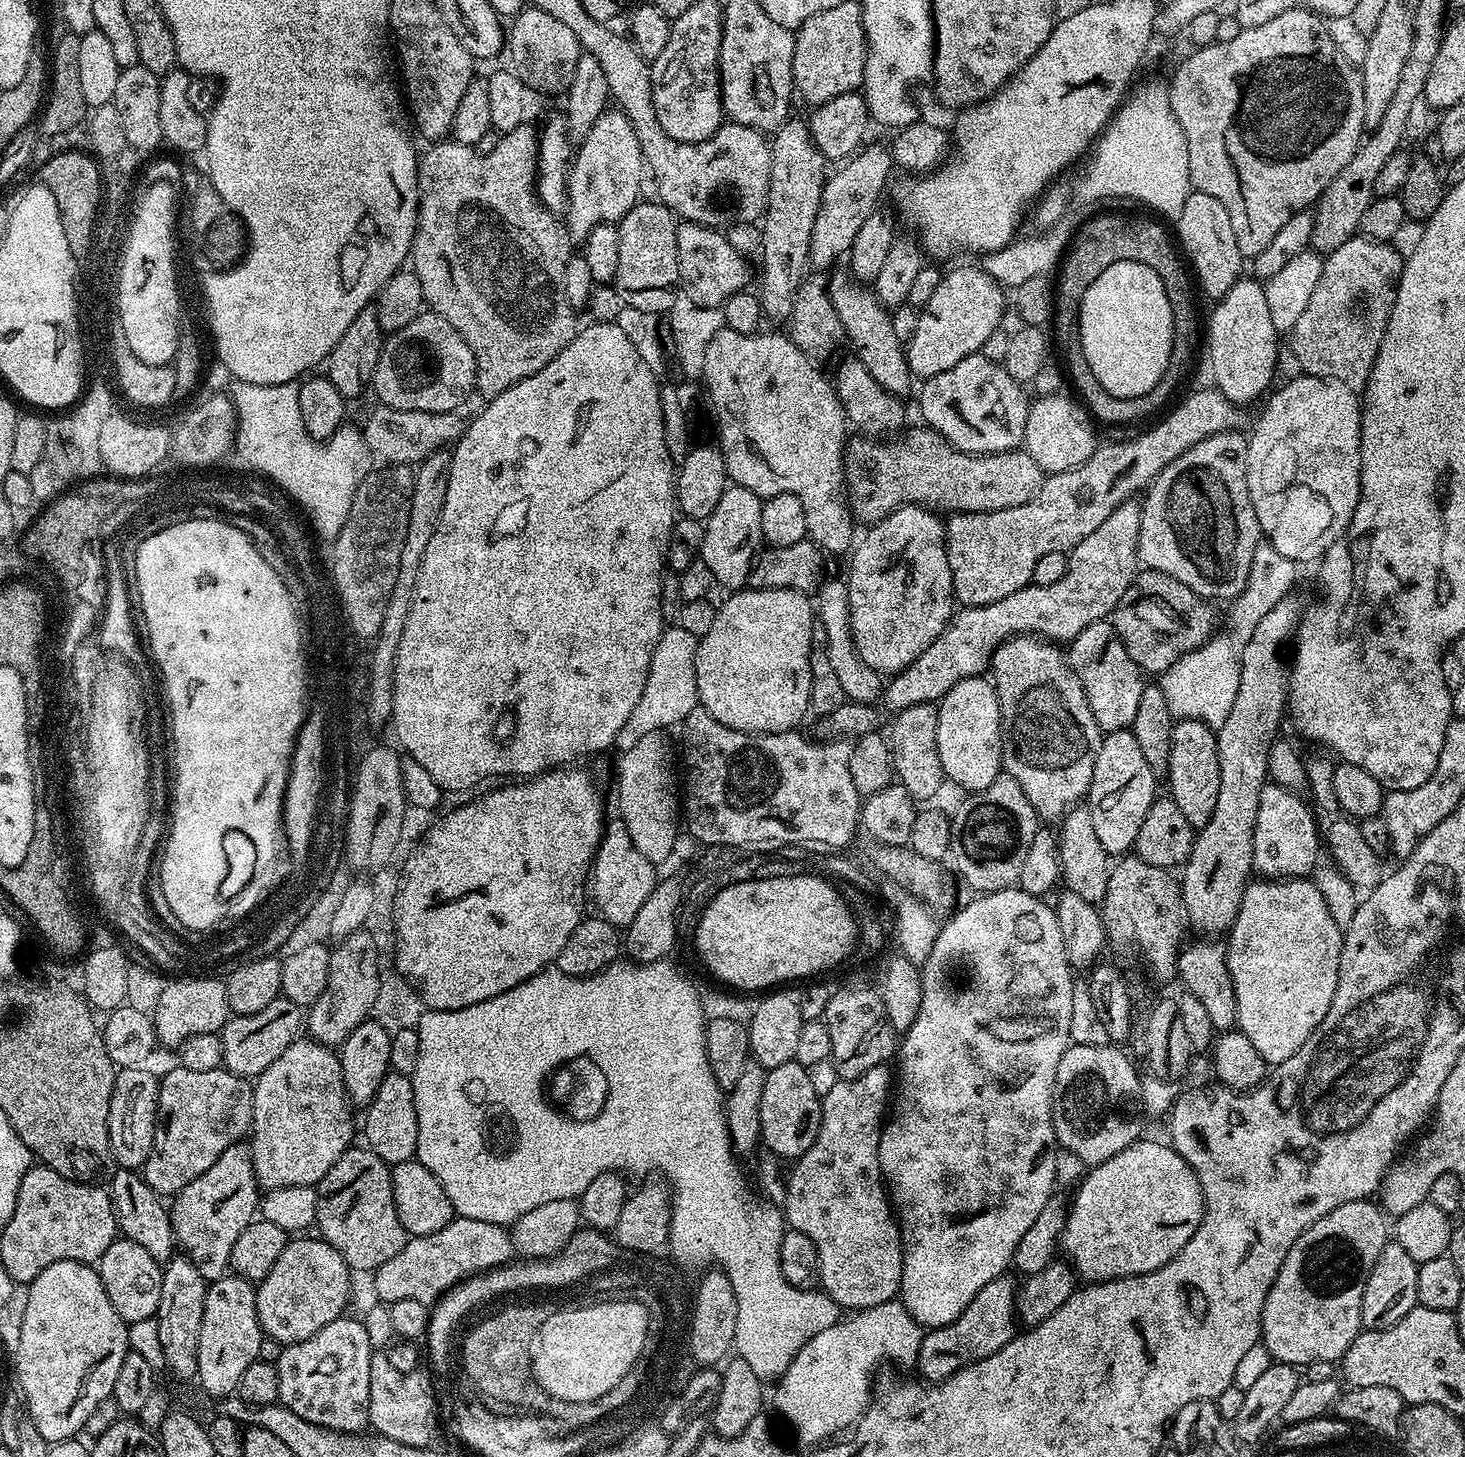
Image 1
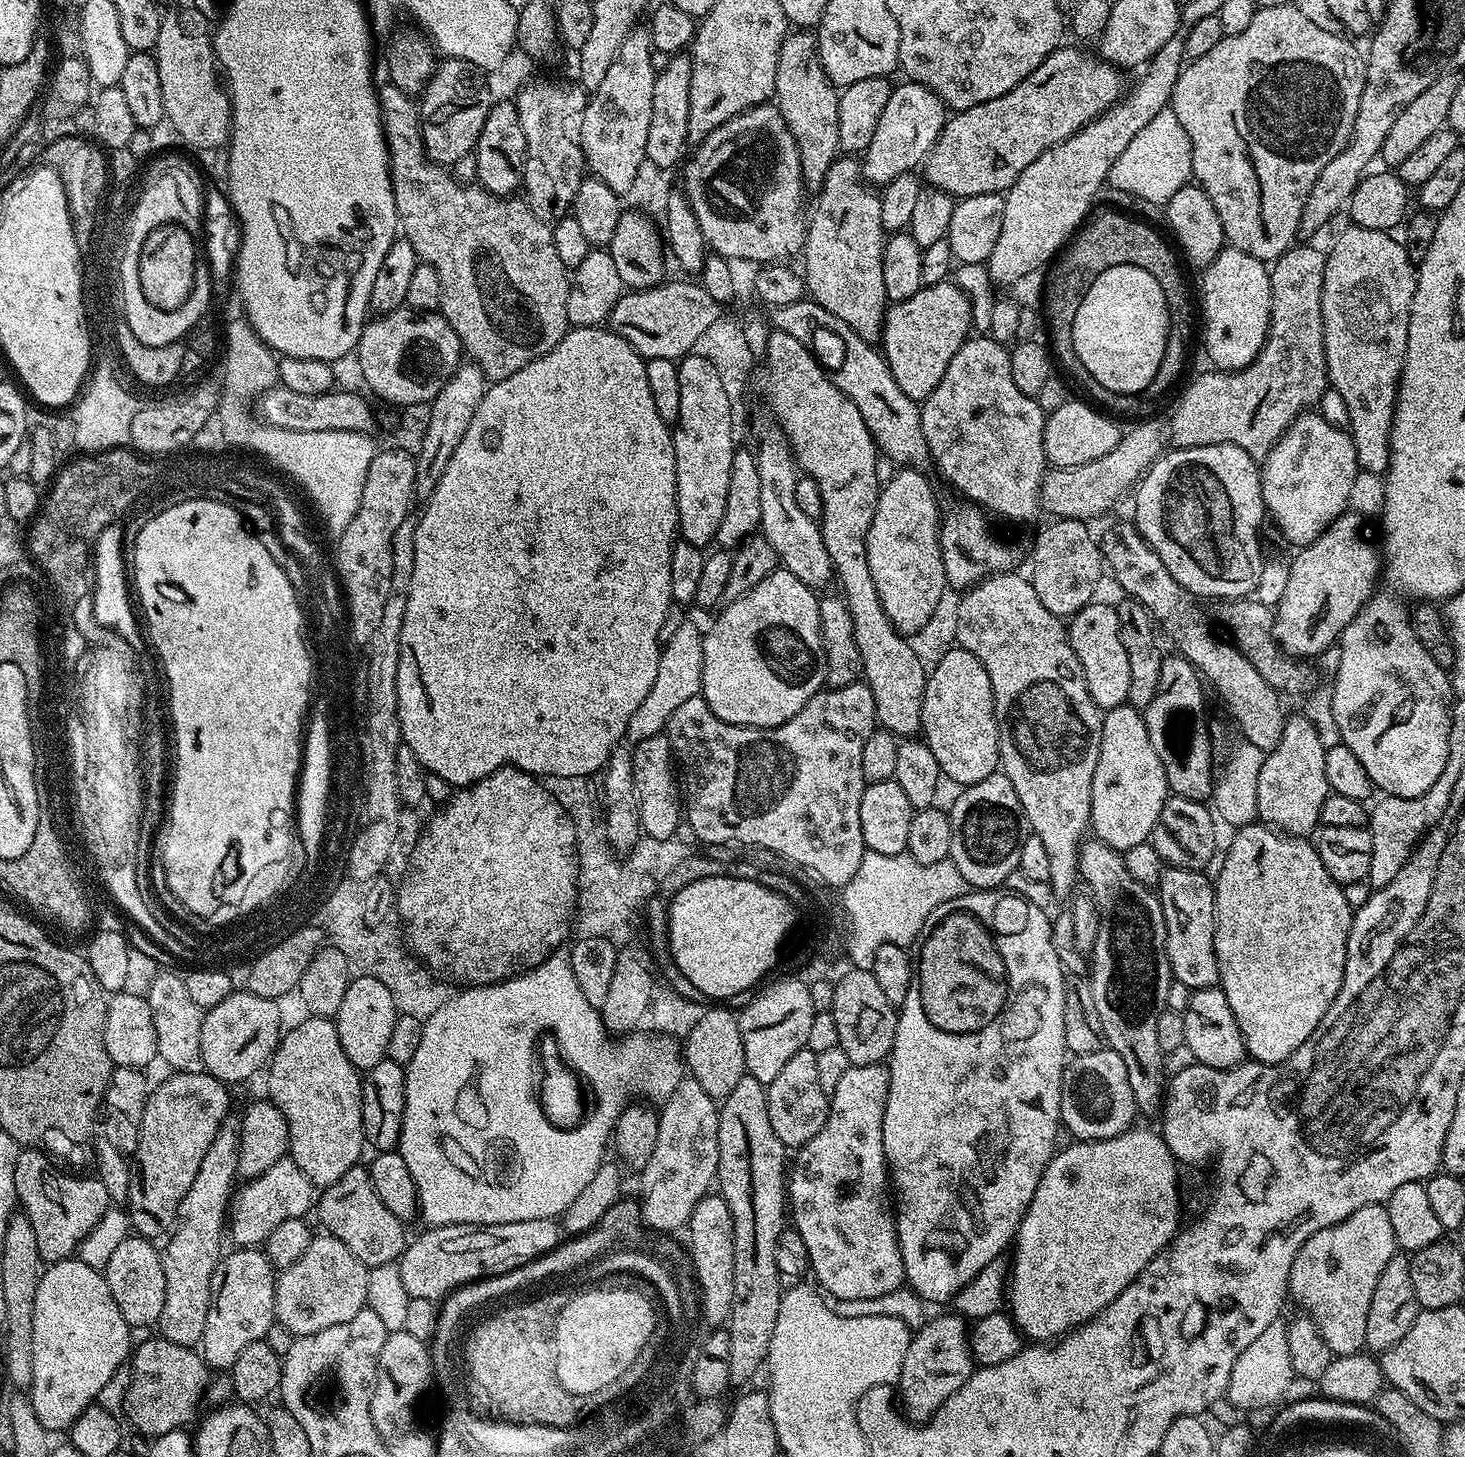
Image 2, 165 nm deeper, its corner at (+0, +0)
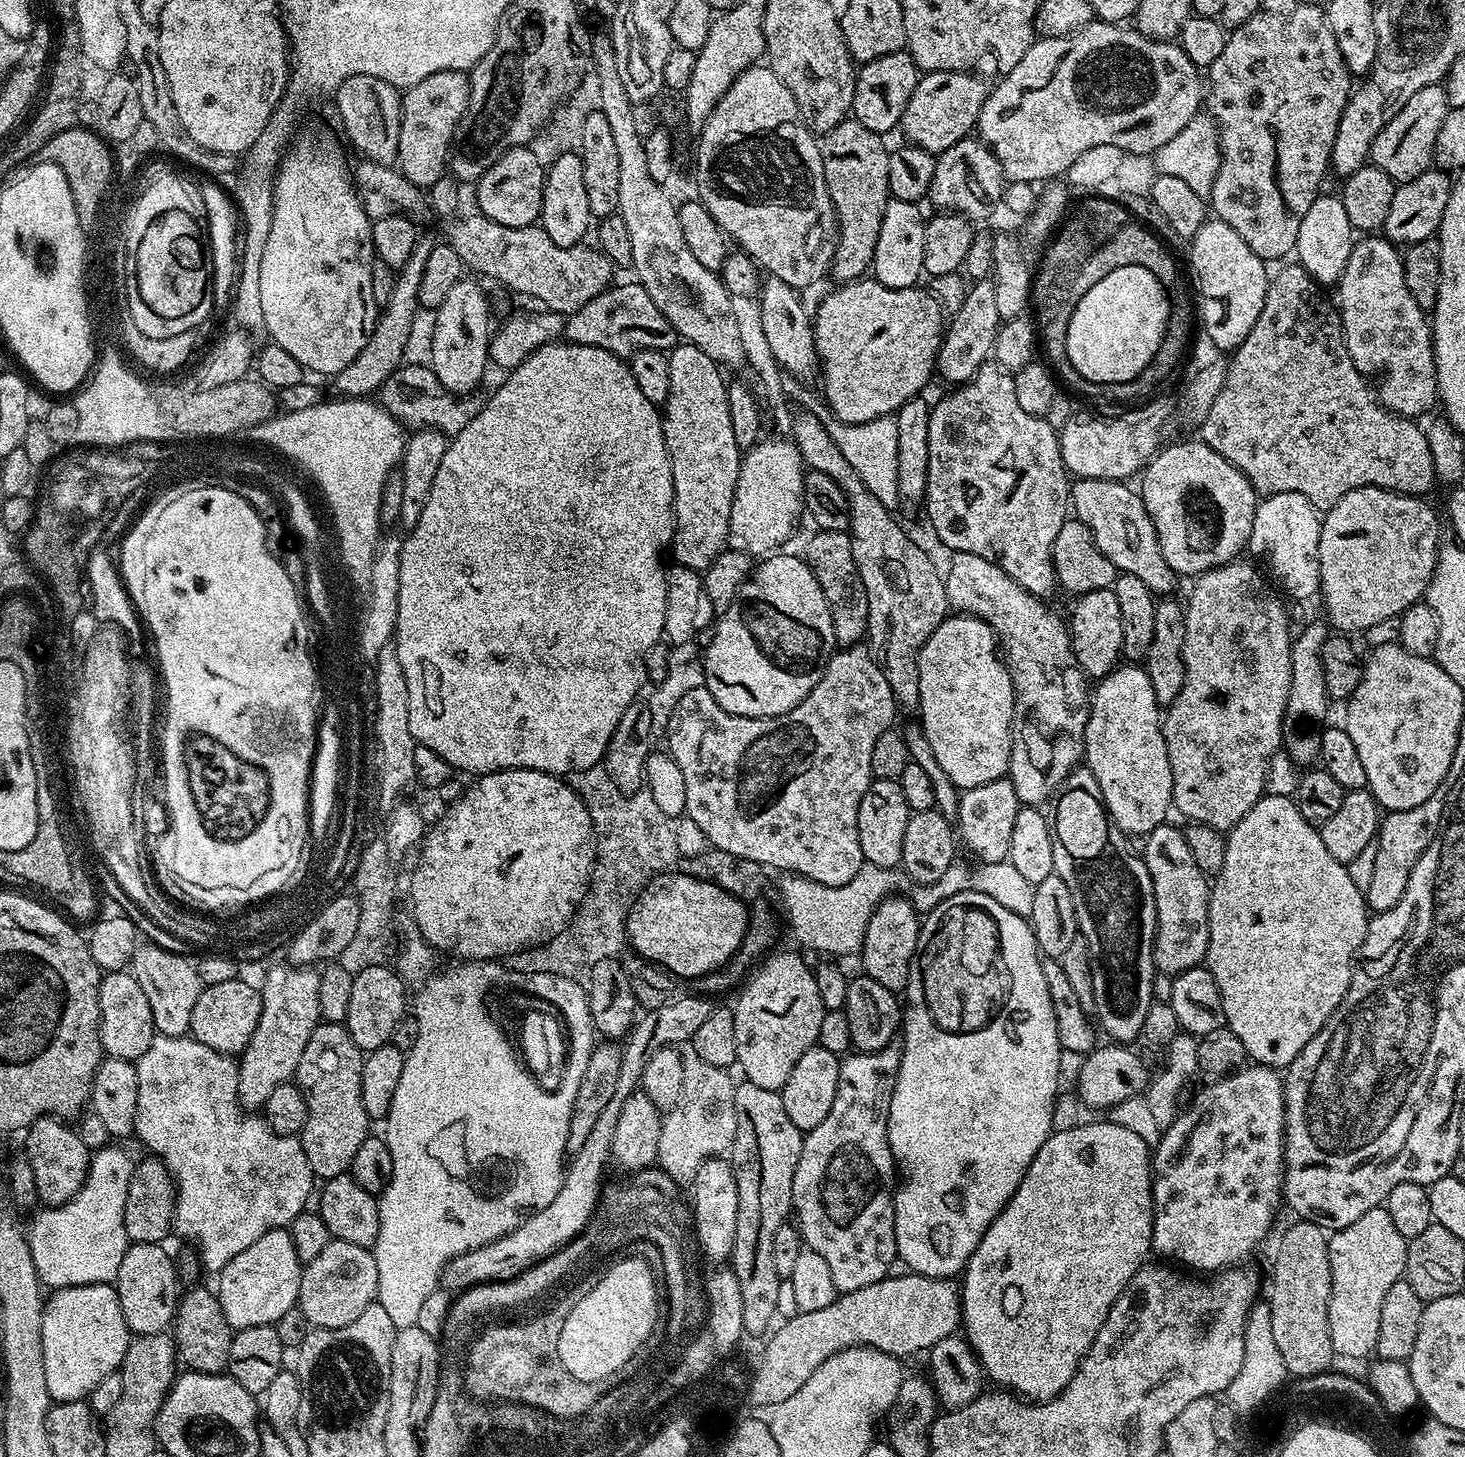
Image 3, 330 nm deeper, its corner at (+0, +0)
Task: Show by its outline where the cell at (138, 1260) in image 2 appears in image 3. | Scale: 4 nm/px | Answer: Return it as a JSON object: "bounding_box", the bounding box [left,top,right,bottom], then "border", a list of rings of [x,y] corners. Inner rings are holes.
{"bounding_box":[114,1243,178,1336],"border":[[[129,1243],[125,1258],[114,1281],[118,1302],[122,1306],[122,1318],[126,1318],[129,1333],[136,1336],[168,1332],[176,1315],[178,1291],[178,1264],[170,1253],[159,1244]]]}

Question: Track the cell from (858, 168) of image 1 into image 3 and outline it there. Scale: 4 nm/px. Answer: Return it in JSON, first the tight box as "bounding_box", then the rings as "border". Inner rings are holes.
{"bounding_box":[898,72,990,154],"border":[[[972,72],[923,73],[920,81],[914,86],[914,94],[910,96],[910,102],[906,104],[906,110],[898,125],[899,131],[904,131],[904,136],[908,139],[905,141],[927,152],[939,154],[957,144],[959,140],[965,139],[975,129],[982,106],[988,98],[990,88],[984,84],[987,84],[985,77]]]}

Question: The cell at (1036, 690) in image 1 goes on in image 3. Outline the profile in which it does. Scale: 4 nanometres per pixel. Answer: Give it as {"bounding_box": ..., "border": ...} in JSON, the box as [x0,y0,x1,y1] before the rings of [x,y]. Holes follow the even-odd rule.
{"bounding_box":[943,552,1090,806],"border":[[[952,552],[952,565],[949,566],[948,572],[943,573],[944,589],[946,590],[946,598],[948,599],[949,609],[955,610],[960,614],[969,616],[977,616],[980,620],[985,620],[992,631],[996,633],[999,651],[1002,653],[1004,664],[1008,667],[1008,673],[1012,679],[1014,686],[1014,694],[1016,701],[1014,702],[1014,718],[1012,719],[1012,749],[1010,750],[1010,762],[1008,763],[1008,776],[1011,779],[1014,790],[1018,794],[1021,805],[1024,806],[1040,806],[1043,800],[1051,801],[1057,795],[1058,789],[1064,783],[1066,777],[1075,770],[1078,765],[1085,759],[1086,749],[1084,739],[1086,738],[1086,726],[1088,725],[1088,709],[1090,707],[1090,680],[1085,676],[1080,668],[1080,663],[1076,660],[1076,656],[1072,652],[1072,638],[1070,628],[1067,623],[1060,621],[1060,616],[1056,612],[1051,612],[1047,608],[1045,601],[1022,590],[1022,586],[1018,586],[1018,582],[1014,582],[1014,578],[1010,578],[1004,570],[998,565],[991,564],[986,558],[978,558],[978,554],[966,554],[965,552]]]}

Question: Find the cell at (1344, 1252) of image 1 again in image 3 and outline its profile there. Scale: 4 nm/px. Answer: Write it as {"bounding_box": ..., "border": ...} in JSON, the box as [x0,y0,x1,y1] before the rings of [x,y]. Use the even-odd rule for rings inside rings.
{"bounding_box":[1328,1206,1408,1360],"border":[[[1381,1206],[1366,1210],[1358,1222],[1350,1222],[1350,1226],[1335,1229],[1328,1238],[1328,1257],[1330,1258],[1330,1274],[1332,1275],[1332,1293],[1328,1303],[1330,1342],[1337,1357],[1349,1356],[1352,1360],[1360,1360],[1363,1356],[1371,1357],[1378,1342],[1379,1319],[1382,1318],[1382,1301],[1390,1286],[1404,1276],[1408,1241],[1390,1219],[1387,1207]]]}

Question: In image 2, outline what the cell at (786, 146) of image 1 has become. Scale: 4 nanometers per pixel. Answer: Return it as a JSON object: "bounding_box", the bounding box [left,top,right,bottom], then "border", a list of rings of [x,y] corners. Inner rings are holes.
{"bounding_box":[774,30,841,185],"border":[[[808,30],[789,31],[778,54],[774,103],[782,114],[790,134],[794,134],[805,185],[823,185],[824,176],[841,151],[838,138],[839,101],[840,92],[836,85],[830,82],[826,70],[822,70],[815,35]]]}

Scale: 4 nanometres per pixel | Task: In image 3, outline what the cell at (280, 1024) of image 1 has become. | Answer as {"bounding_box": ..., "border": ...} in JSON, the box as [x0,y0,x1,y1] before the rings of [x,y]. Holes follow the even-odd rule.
{"bounding_box":[190,978,262,1057],"border":[[[243,978],[218,982],[218,986],[206,986],[198,994],[194,1014],[190,1014],[190,1036],[216,1052],[235,1057],[250,1042],[261,1014],[262,998],[257,985],[247,984]]]}

